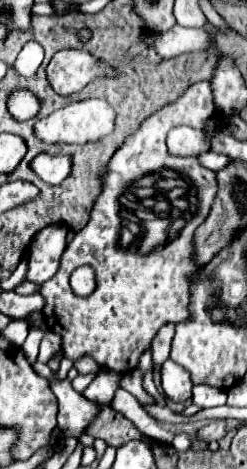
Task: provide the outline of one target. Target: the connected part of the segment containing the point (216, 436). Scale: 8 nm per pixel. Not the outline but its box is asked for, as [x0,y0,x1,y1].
[199,420,227,442]

